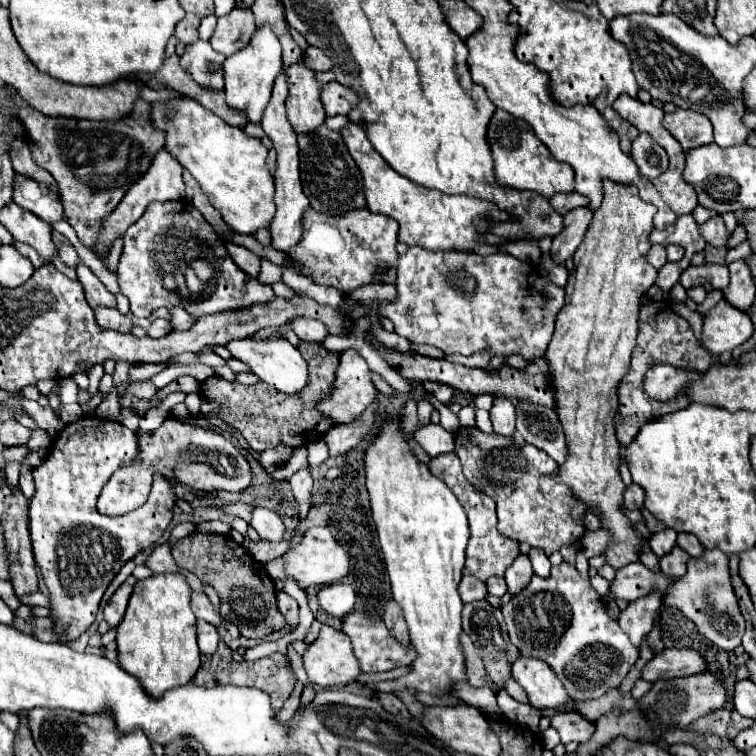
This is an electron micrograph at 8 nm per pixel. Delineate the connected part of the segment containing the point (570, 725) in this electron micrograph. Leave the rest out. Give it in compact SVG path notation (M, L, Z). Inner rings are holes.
M574 710L556 712L550 722L560 732L562 744L568 744L568 742L588 742L590 736L594 734L594 724L584 720Z

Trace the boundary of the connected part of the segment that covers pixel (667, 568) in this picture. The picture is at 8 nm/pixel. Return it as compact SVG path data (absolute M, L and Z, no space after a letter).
M674 546L670 554L660 558L660 570L668 576L676 576L682 578L686 574L686 564L688 564L690 556L688 552L684 552L680 546Z

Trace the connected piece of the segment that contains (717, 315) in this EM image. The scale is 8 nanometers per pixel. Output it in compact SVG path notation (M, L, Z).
M724 300L708 314L704 314L702 340L704 346L716 356L720 356L722 352L732 352L736 346L744 344L752 334L754 326L750 318Z

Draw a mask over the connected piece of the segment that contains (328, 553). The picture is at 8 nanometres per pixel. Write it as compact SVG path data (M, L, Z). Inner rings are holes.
M328 526L310 528L304 540L298 544L298 548L292 550L290 554L284 554L284 562L286 562L286 574L292 576L300 584L300 588L320 586L320 584L328 586L340 582L352 570L352 556L348 554L348 550L344 550L344 546L340 546L340 542L336 542Z

